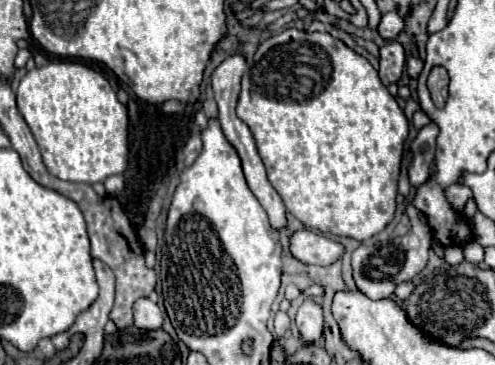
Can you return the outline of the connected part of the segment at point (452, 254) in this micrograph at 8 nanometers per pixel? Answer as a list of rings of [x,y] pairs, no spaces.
[[[450,246],[450,248],[446,248],[446,252],[444,252],[444,260],[446,260],[450,266],[460,264],[460,262],[464,260],[464,256],[462,256],[462,248],[458,248],[458,246]]]

